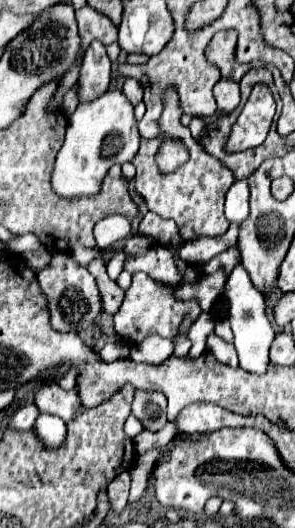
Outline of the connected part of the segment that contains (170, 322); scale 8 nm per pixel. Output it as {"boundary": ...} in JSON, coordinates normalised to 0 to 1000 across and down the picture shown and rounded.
{"boundary":[[[464,515],[447,523],[447,536],[441,545],[427,549],[427,561],[420,561],[407,587],[386,595],[386,617],[393,617],[407,644],[420,644],[434,655],[468,655],[468,652],[481,652],[488,640],[502,640],[515,633],[536,633],[536,636],[556,636],[556,640],[590,636],[597,621],[610,614],[610,598],[644,595],[651,606],[664,606],[678,591],[685,587],[664,576],[664,568],[610,572],[583,561],[583,553],[569,545],[549,545],[498,519]]]}

